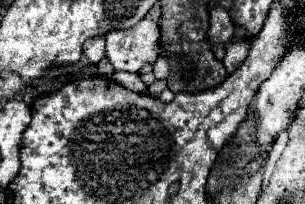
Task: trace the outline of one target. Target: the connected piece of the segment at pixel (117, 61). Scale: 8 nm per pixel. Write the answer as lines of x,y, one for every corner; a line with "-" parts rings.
143,18
127,30
111,30
105,34
105,52
115,72
139,72
143,64
155,62
157,22

